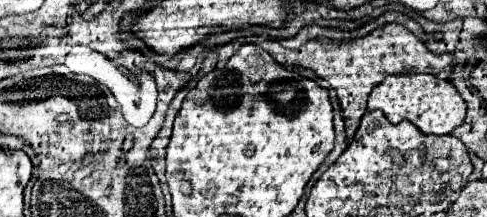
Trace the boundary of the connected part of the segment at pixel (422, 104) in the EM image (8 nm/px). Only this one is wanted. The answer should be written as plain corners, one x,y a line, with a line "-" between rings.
408,73
384,77
384,81
376,85
368,97
368,111
374,109
380,109
390,123
400,123
402,119
408,119
426,135
452,133
466,117
466,103
456,91
456,87
450,81
438,79
432,73

